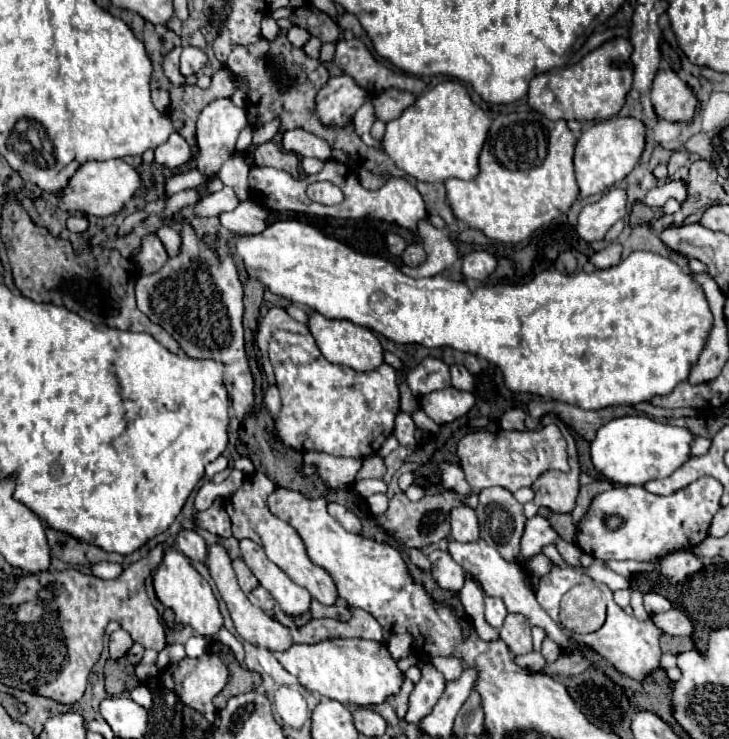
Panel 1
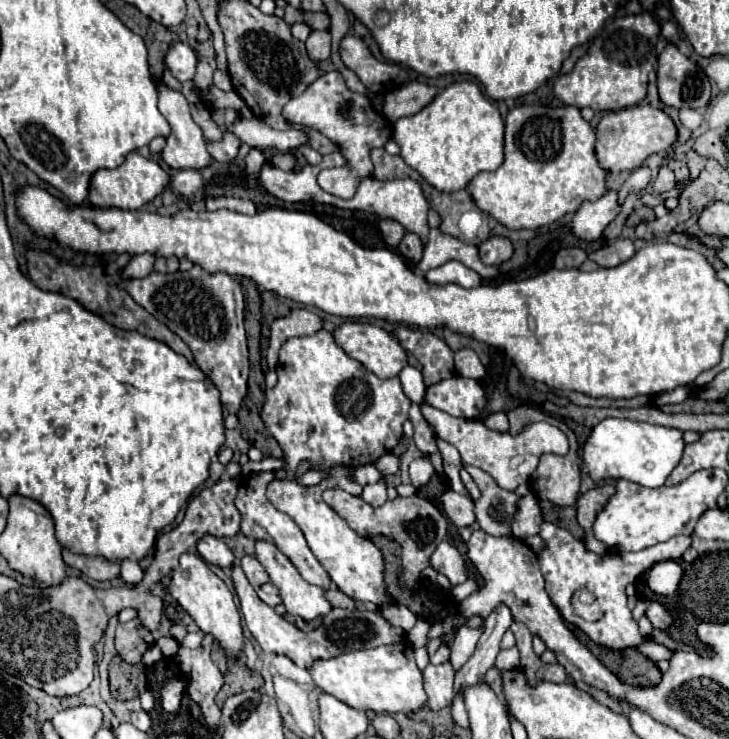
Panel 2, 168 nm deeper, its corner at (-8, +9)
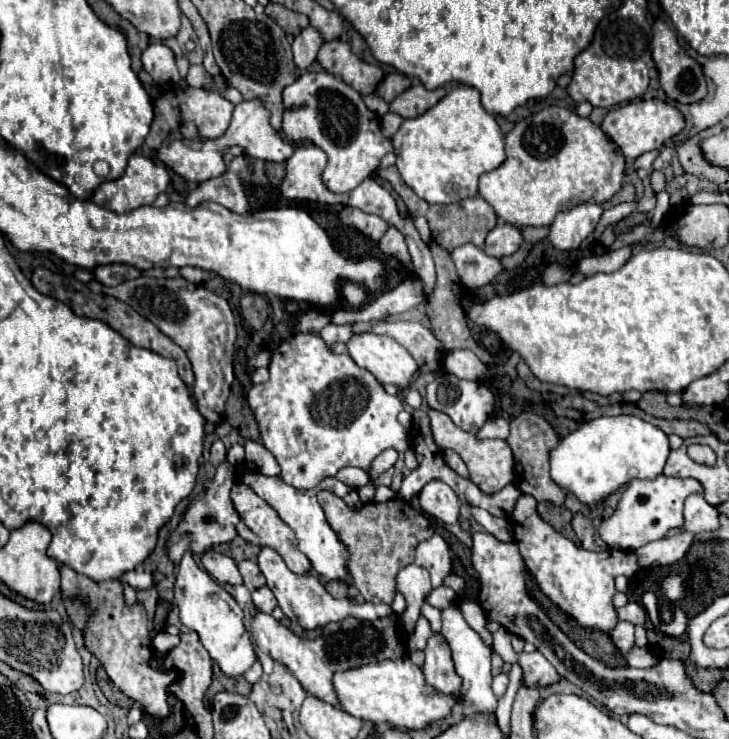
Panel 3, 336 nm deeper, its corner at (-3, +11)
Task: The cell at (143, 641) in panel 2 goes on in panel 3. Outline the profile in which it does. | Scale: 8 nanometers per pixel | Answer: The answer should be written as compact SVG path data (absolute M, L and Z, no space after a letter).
M61 564L61 592L67 596L83 596L89 600L97 612L91 614L87 636L85 636L85 646L89 648L91 654L95 654L101 664L105 666L111 682L115 682L125 696L141 702L145 712L151 716L165 718L169 716L171 708L167 704L169 698L169 686L173 680L177 680L175 670L159 671L149 668L149 658L151 658L151 636L147 628L147 614L141 604L135 604L131 608L125 606L123 602L123 586L119 580L105 580L105 582L95 582L89 580L89 576L75 572L73 568Z

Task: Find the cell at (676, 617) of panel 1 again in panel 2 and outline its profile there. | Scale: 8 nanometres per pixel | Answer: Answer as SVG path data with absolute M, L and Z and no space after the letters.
M652 602L646 608L646 618L652 622L654 628L660 628L660 630L666 630L668 626L674 624L674 614L670 614L670 610L666 610L666 606L658 602Z

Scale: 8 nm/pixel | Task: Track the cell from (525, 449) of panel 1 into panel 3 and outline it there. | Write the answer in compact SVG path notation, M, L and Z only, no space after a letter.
M429 410L429 418L431 418L431 430L433 430L433 438L435 438L437 446L443 450L445 448L455 450L463 458L463 462L467 464L469 474L471 474L469 476L471 482L475 482L483 492L493 494L493 492L499 492L501 488L505 488L507 484L513 482L513 478L515 478L515 474L513 474L513 452L505 440L481 440L475 434L457 428L453 424L453 420L439 410Z

